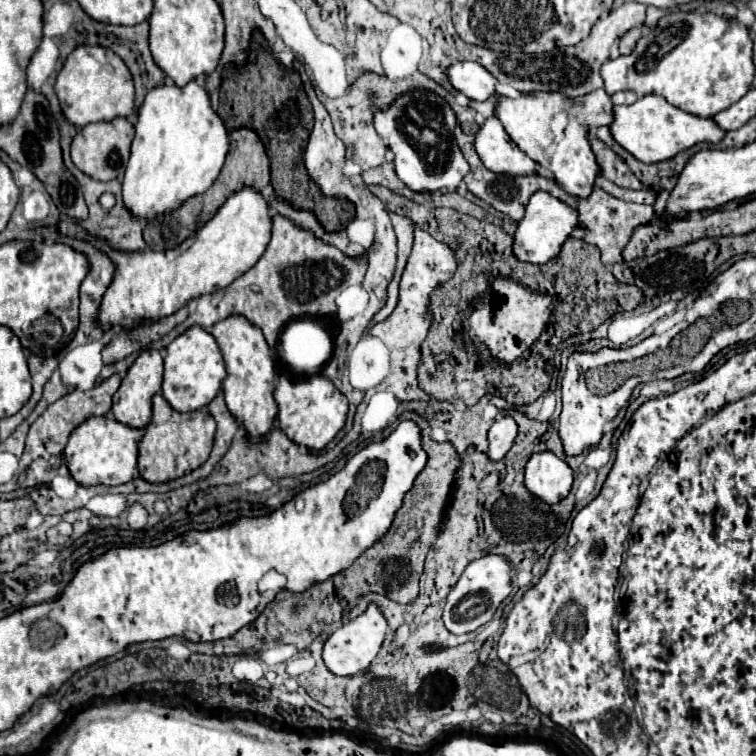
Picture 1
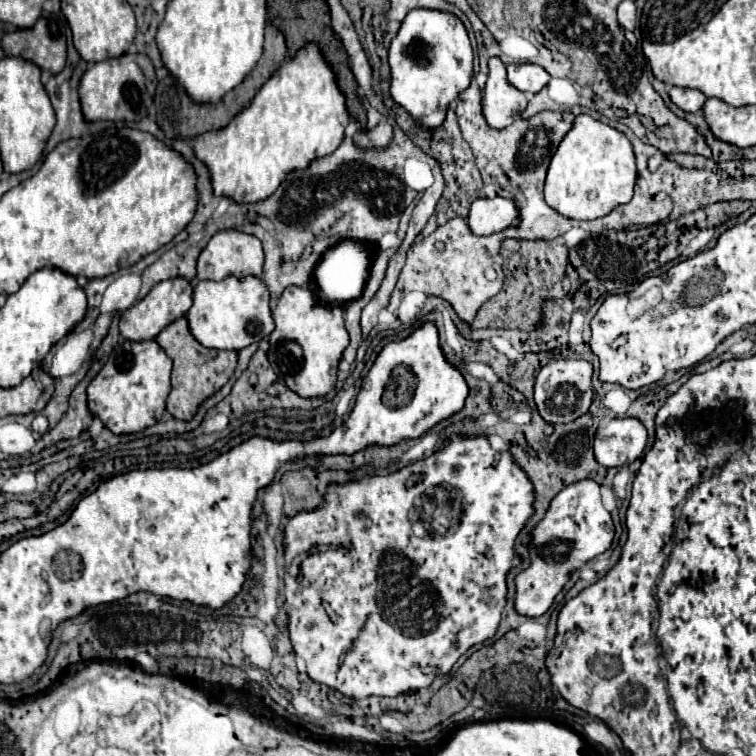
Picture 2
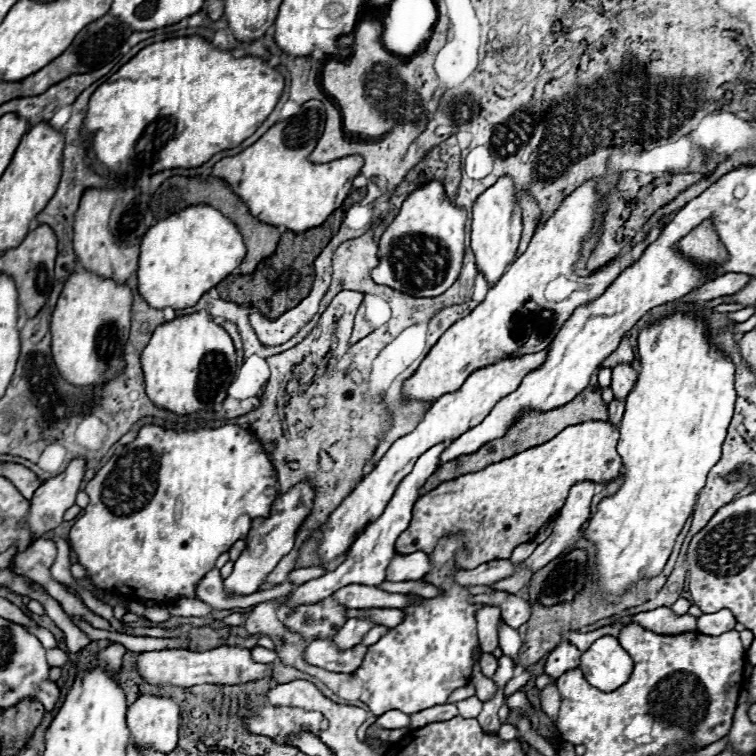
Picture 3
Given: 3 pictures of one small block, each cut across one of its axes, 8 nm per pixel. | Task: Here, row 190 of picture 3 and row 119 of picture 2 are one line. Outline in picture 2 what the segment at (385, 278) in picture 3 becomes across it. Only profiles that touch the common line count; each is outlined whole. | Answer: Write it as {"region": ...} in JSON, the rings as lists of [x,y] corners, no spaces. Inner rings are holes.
{"region":[[[412,10],[400,24],[388,50],[390,64],[390,96],[400,104],[416,124],[438,128],[448,106],[472,82],[472,46],[466,28],[454,14],[438,10]]]}

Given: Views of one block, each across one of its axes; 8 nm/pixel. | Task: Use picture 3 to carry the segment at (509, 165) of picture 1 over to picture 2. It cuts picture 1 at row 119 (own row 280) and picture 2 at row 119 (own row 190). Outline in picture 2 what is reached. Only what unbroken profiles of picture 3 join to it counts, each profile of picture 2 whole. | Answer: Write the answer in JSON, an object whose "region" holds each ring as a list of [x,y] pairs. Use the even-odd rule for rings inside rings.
{"region":[[[490,58],[488,66],[490,74],[482,90],[482,114],[488,126],[502,130],[526,110],[528,96],[508,84],[506,66],[500,58]]]}

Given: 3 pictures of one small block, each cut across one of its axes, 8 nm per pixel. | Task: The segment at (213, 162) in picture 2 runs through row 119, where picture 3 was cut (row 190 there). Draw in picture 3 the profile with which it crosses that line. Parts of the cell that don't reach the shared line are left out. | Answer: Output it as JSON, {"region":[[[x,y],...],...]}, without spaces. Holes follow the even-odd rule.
{"region":[[[308,100],[306,110],[274,124],[258,142],[248,146],[236,156],[222,158],[212,174],[224,178],[232,190],[248,204],[252,216],[272,224],[280,230],[292,230],[296,234],[322,226],[326,218],[342,206],[350,194],[352,180],[364,166],[362,156],[344,156],[328,164],[312,164],[310,152],[316,148],[318,138],[324,132],[326,108],[320,100]]]}

